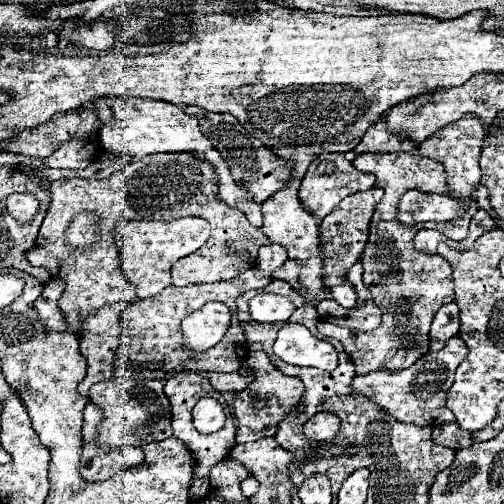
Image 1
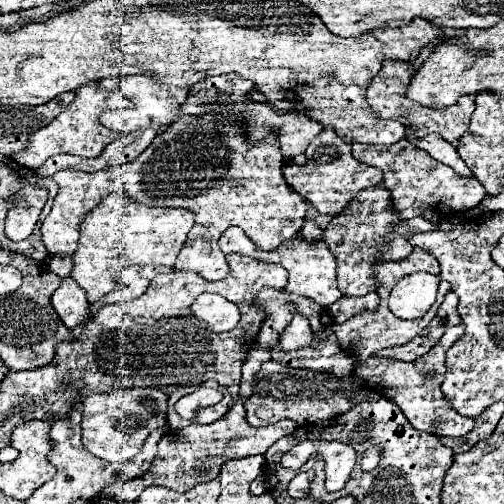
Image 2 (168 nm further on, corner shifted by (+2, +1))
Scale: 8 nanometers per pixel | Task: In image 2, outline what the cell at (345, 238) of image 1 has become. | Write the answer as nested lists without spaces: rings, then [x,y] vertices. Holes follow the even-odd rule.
[[[382,186],[362,190],[346,214],[338,214],[332,218],[330,226],[324,230],[324,242],[336,254],[338,262],[338,288],[344,296],[362,296],[378,290],[378,280],[374,278],[374,262],[398,262],[412,252],[408,242],[408,234],[414,230],[422,232],[434,229],[432,221],[416,217],[402,221],[394,214],[394,206],[390,206],[390,192]]]

